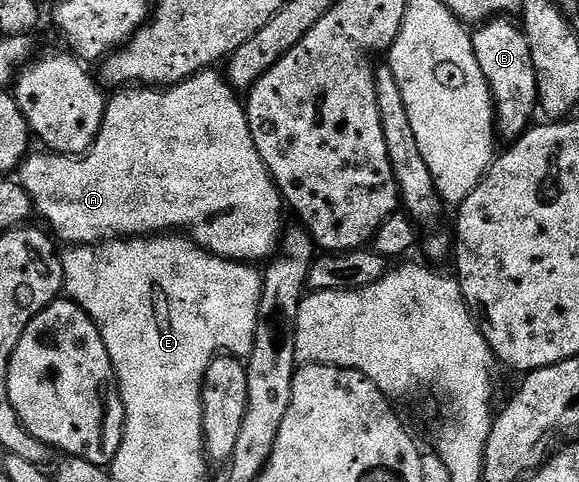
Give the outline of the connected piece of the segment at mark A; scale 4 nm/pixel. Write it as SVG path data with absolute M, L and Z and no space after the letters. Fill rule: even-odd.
M212 68L201 70L199 74L187 78L185 82L180 82L176 86L117 89L113 93L116 95L113 98L111 95L107 99L102 128L88 153L83 156L69 156L55 152L29 153L18 167L18 181L25 192L32 197L35 213L41 214L48 221L47 229L61 243L64 241L64 244L73 246L91 246L97 242L115 242L117 238L139 238L141 236L156 236L161 232L183 232L203 250L217 254L220 258L229 258L231 262L260 264L260 261L263 263L277 253L282 242L282 229L286 224L284 223L286 203L281 198L276 181L270 176L262 156L258 156L258 148L254 148L254 136L250 136L250 124L245 103L241 99L240 102L236 99L239 98L237 91L232 89L227 77L223 73L215 74L216 72Z

